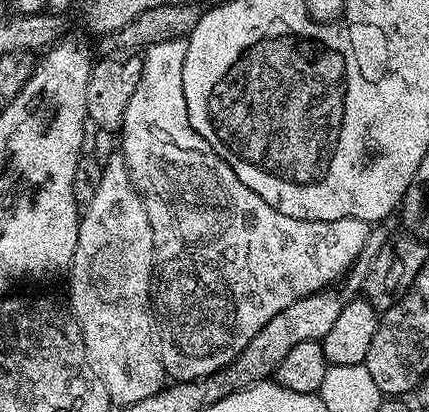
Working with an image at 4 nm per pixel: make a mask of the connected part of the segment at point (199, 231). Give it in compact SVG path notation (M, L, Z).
M172 38L160 40L145 47L142 54L142 71L140 72L140 84L136 84L136 92L132 92L132 100L128 100L128 109L124 112L122 129L122 147L120 153L126 161L126 167L130 173L132 184L138 190L139 196L144 200L144 208L148 212L148 224L152 224L152 236L154 237L154 268L156 271L156 293L152 298L152 306L156 311L156 345L158 356L162 359L162 369L166 371L167 379L174 382L191 382L193 378L203 378L220 368L224 368L248 345L248 340L276 316L276 312L284 312L288 304L300 300L309 294L319 293L335 285L334 281L341 279L354 265L354 261L360 256L364 244L368 240L371 227L364 220L345 218L344 220L328 220L327 222L305 222L304 220L292 220L292 216L284 216L276 212L256 192L252 192L232 172L232 168L219 156L200 135L190 127L188 110L184 104L184 56L188 56L186 38Z

